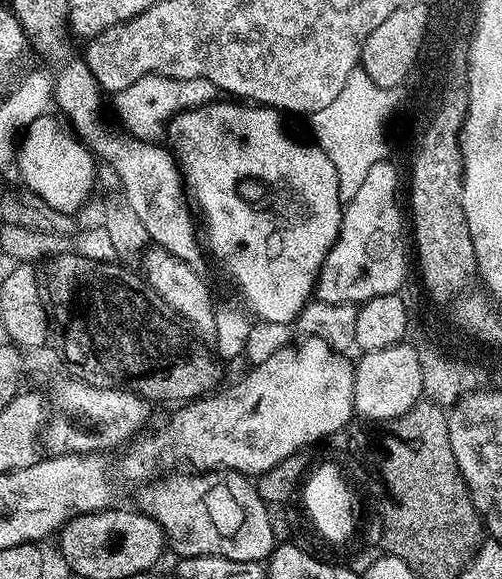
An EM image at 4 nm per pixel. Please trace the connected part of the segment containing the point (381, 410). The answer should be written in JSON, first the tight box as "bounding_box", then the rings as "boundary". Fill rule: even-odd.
{"bounding_box":[354,341,423,422],"boundary":[[[409,341],[397,342],[395,346],[367,350],[354,366],[354,413],[368,422],[388,422],[396,416],[404,416],[423,397],[421,386],[421,362],[417,348]]]}

